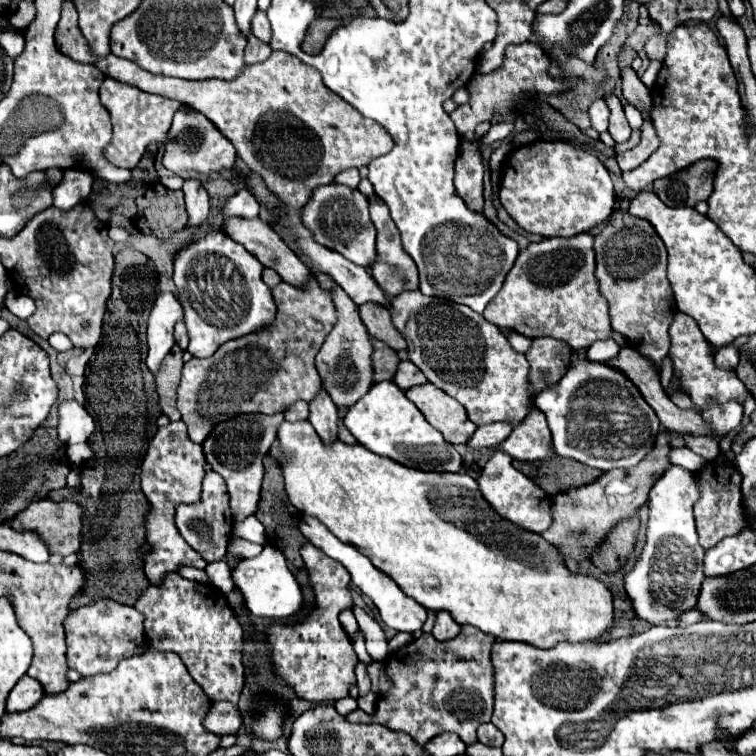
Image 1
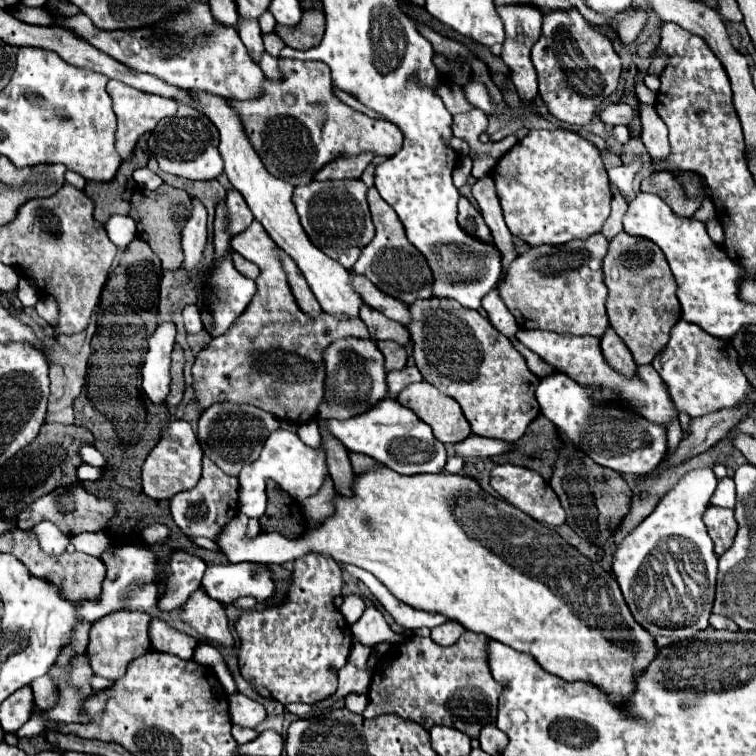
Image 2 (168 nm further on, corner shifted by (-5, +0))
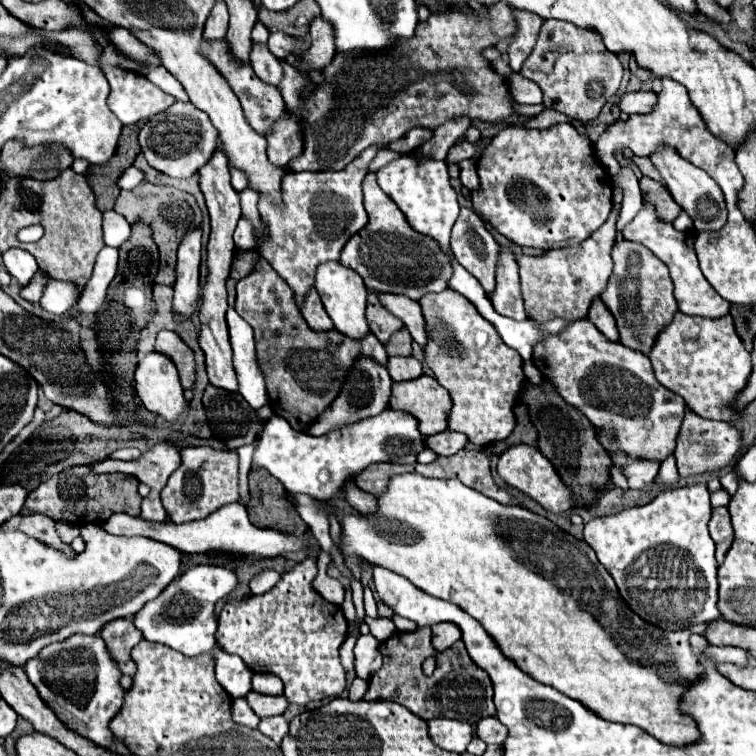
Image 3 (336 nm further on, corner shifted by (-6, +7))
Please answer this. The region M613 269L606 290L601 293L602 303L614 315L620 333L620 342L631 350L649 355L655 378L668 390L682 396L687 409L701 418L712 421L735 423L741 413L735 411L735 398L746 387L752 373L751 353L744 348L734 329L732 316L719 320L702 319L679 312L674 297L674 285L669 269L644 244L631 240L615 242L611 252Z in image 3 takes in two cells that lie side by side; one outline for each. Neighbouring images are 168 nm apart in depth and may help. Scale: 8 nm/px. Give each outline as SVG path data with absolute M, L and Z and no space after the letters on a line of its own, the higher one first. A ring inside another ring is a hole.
M631 240L615 242L611 257L613 269L606 290L601 293L602 303L614 315L621 344L649 355L658 333L665 330L679 312L669 269L644 244Z
M676 312L670 325L658 333L656 341L649 352L649 358L659 384L682 396L687 409L701 418L712 421L735 423L741 413L735 411L735 398L746 387L752 373L751 353L744 348L742 340L734 329L732 316L723 316L719 320L702 319Z

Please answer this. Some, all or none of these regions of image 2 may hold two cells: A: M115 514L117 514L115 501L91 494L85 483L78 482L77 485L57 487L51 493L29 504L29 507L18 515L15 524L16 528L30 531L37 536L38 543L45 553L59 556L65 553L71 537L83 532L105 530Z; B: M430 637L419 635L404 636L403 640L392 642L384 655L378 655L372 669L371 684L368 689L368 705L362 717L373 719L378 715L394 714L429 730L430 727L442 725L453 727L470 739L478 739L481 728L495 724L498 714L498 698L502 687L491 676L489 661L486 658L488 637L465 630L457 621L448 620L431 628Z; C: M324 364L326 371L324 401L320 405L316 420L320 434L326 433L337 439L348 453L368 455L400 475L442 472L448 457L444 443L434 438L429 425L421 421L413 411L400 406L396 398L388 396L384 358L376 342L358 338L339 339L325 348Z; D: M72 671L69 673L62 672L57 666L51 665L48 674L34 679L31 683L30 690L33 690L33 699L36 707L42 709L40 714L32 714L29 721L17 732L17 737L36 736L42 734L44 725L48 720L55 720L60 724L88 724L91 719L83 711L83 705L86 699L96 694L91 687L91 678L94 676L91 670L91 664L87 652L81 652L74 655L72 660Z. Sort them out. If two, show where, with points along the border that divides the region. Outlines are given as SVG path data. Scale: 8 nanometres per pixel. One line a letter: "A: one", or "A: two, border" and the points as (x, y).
A: two, border (28, 530), (41, 520), (49, 520), (70, 537)
B: two, border (465, 630), (455, 642), (446, 646), (436, 644), (430, 636)
C: two, border (388, 396), (381, 399), (363, 414), (358, 414), (355, 417), (347, 419), (318, 418)
D: two, border (48, 673), (50, 681), (56, 689), (57, 698), (53, 706), (42, 712)

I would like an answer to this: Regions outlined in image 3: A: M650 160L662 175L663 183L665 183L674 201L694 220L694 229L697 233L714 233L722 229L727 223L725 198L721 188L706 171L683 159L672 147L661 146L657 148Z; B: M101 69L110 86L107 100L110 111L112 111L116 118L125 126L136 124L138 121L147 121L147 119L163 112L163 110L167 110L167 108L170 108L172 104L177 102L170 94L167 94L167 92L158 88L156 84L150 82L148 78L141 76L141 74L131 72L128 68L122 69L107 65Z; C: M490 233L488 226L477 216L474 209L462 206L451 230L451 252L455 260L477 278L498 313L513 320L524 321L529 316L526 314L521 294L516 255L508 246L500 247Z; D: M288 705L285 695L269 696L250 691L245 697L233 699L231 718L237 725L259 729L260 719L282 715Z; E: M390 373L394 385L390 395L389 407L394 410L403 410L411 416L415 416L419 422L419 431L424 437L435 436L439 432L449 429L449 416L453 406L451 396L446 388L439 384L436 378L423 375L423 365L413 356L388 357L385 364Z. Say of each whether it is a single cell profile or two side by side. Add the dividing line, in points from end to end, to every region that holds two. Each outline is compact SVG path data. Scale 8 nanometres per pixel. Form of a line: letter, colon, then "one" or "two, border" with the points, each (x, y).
A: one
B: one
C: two, border (501, 247), (494, 270), (494, 288), (489, 295)
D: two, border (245, 697), (244, 699), (249, 707), (261, 718)
E: two, border (422, 375), (414, 379), (397, 381), (395, 383)

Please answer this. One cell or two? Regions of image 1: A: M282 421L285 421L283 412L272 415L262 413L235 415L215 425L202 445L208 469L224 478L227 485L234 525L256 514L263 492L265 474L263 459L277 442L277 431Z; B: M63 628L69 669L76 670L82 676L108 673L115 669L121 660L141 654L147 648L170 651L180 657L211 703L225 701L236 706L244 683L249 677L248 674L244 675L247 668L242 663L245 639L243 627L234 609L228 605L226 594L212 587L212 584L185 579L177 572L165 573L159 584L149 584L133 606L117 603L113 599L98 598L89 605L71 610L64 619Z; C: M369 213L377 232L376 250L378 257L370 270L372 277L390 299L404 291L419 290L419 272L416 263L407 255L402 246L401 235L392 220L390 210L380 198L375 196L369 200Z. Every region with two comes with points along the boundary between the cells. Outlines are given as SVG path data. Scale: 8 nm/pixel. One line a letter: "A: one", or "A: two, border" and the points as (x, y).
A: one
B: two, border (133, 606), (142, 616), (143, 642), (147, 647)
C: one

